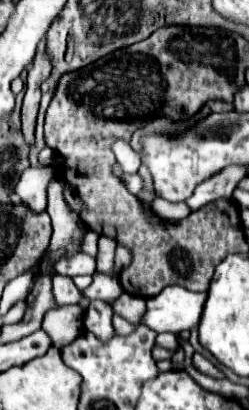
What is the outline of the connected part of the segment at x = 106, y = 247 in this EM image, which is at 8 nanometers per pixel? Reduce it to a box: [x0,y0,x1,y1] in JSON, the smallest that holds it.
[98,237,116,275]

